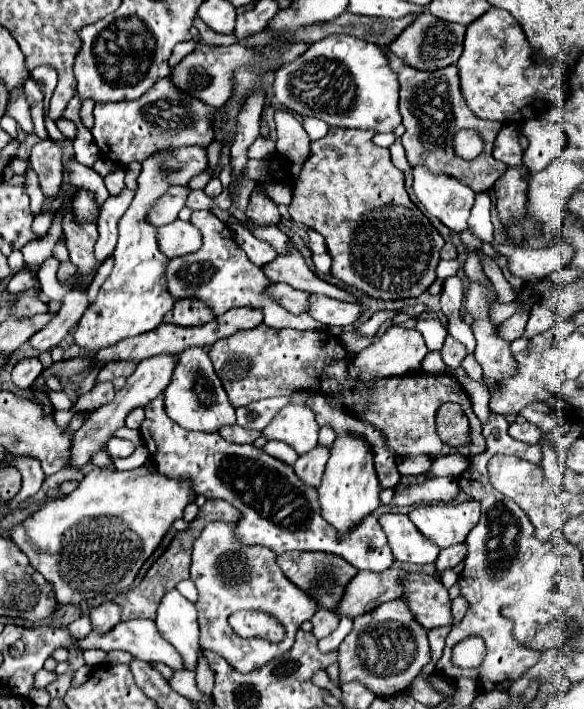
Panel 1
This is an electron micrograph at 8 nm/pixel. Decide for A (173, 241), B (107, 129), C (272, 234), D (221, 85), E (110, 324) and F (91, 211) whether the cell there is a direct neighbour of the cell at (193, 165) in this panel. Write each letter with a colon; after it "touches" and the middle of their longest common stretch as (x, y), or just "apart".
A: apart
B: touches (191, 145)
C: apart
D: apart
E: touches (175, 169)
F: apart

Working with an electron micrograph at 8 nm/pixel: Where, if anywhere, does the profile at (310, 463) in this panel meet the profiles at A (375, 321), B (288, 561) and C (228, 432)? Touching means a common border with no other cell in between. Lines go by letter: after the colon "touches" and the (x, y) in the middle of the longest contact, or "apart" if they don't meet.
A: apart
B: apart
C: apart

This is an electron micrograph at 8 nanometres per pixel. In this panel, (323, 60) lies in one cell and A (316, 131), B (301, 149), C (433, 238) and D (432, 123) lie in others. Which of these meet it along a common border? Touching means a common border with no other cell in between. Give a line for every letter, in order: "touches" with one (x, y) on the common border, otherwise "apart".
A: touches (317, 118)
B: touches (292, 112)
C: touches (353, 128)
D: touches (397, 81)

